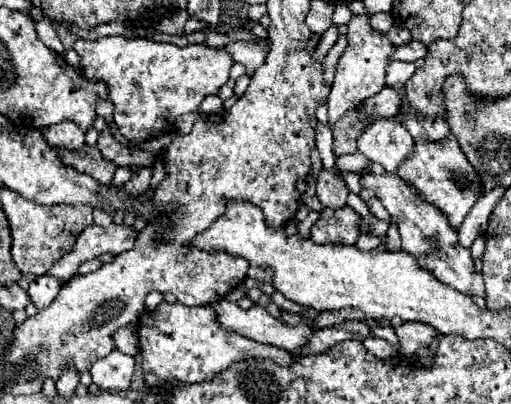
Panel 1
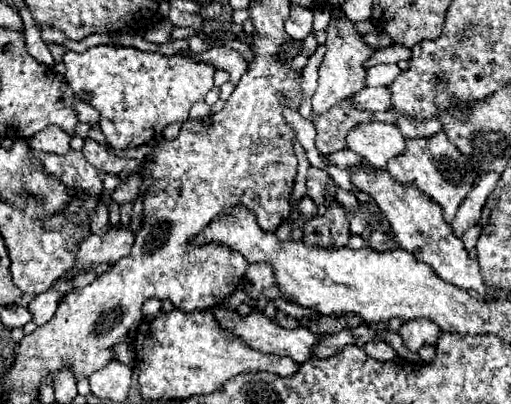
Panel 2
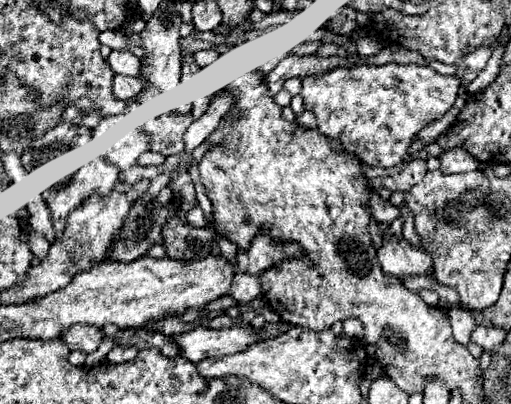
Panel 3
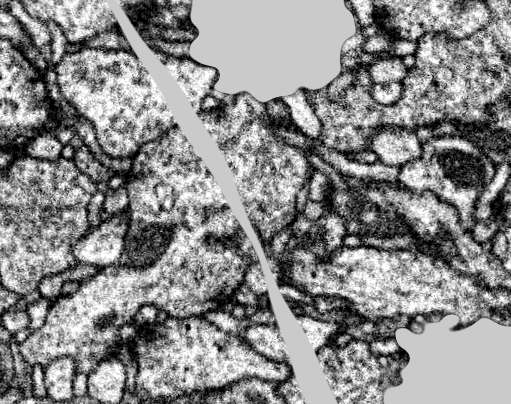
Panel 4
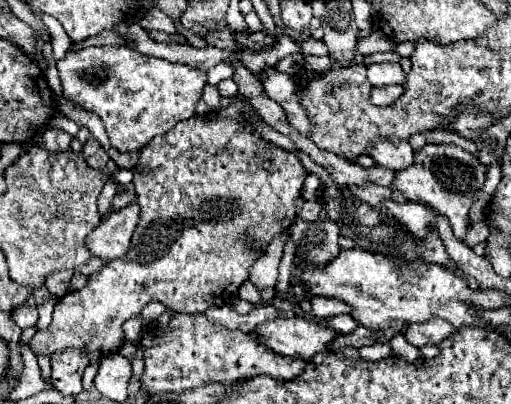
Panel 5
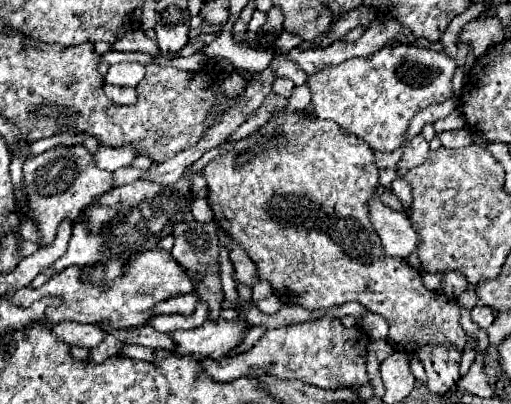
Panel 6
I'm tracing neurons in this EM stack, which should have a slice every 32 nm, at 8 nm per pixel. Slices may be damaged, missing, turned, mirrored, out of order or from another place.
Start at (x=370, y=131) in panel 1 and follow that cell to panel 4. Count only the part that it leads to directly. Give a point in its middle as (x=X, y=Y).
(x=396, y=147)

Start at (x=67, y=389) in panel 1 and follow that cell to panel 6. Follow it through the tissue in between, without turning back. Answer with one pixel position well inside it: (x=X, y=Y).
(x=442, y=363)

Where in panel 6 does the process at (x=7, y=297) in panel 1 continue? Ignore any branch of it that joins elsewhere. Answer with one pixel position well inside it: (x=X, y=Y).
(x=480, y=315)

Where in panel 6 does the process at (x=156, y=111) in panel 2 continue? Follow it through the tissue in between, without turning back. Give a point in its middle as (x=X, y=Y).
(x=374, y=97)

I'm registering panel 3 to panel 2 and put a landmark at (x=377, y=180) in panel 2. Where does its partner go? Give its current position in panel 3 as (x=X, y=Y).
(x=127, y=183)

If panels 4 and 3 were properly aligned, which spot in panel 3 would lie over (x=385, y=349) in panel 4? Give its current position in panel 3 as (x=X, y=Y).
(x=122, y=359)

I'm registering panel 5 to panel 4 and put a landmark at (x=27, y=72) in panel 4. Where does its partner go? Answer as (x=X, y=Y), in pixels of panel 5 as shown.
(x=30, y=70)

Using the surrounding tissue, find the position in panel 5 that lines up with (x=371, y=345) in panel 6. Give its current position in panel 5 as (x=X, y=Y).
(x=139, y=345)

